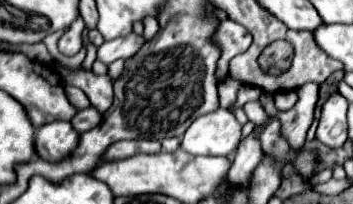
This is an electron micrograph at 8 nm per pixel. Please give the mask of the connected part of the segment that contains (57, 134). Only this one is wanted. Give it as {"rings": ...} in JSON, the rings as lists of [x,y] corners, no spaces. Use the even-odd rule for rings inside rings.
{"rings":[[[54,121],[36,131],[36,153],[50,163],[70,157],[78,143],[80,133],[76,133],[68,121]]]}

